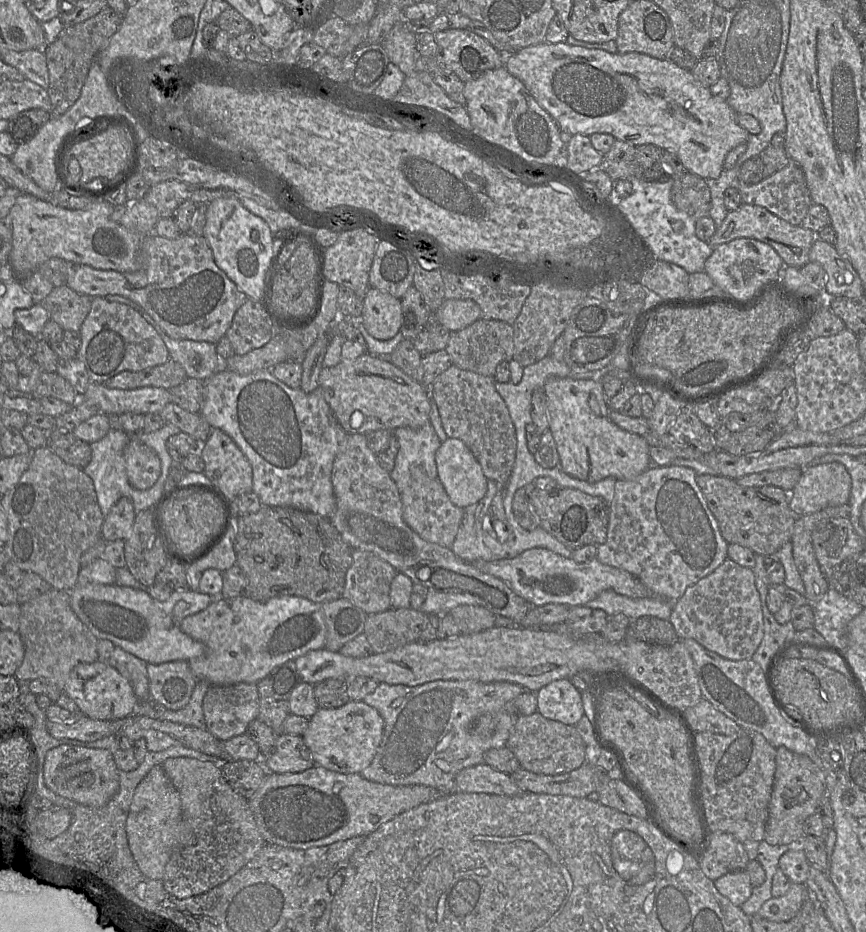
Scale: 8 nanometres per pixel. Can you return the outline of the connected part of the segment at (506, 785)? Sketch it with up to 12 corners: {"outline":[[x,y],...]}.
{"outline":[[485,763],[460,770],[458,792],[523,793],[509,774]]}

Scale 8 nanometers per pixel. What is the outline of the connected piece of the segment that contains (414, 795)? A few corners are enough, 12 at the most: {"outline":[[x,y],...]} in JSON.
{"outline":[[314,765],[267,773],[249,804],[266,844],[367,836],[442,795]]}

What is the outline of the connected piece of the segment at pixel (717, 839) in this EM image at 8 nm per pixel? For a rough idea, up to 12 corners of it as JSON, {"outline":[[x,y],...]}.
{"outline":[[715,832],[698,862],[714,881],[746,870],[743,843]]}

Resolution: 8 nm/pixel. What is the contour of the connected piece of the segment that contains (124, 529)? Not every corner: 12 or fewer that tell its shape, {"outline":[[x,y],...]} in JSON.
{"outline":[[120,498],[104,518],[102,540],[125,540],[135,516],[132,500]]}

